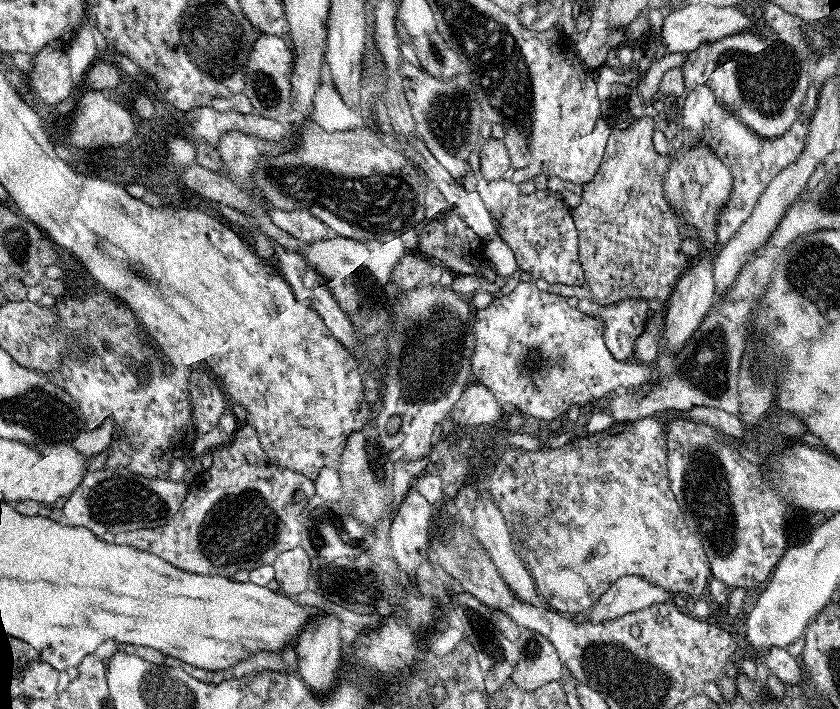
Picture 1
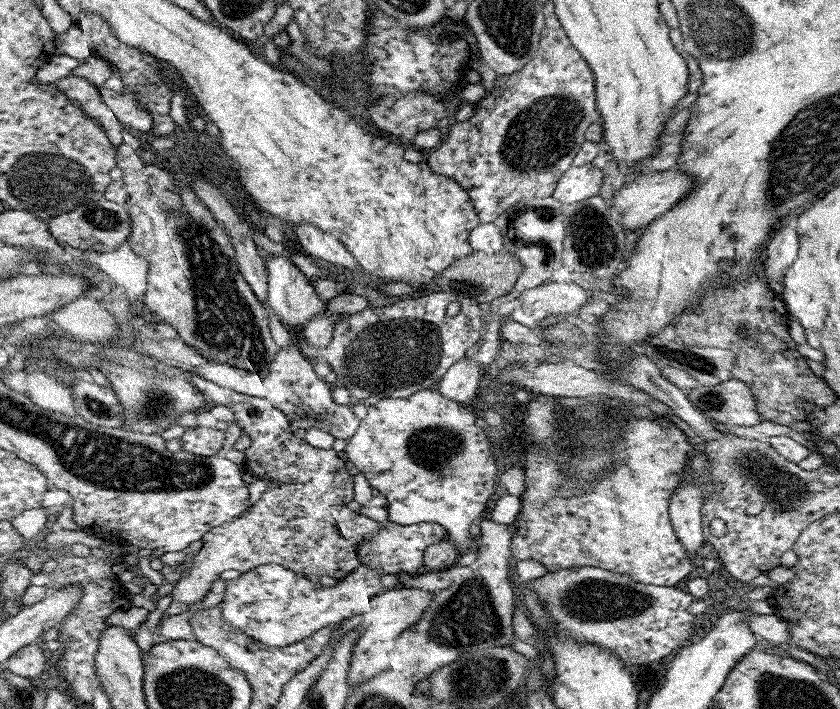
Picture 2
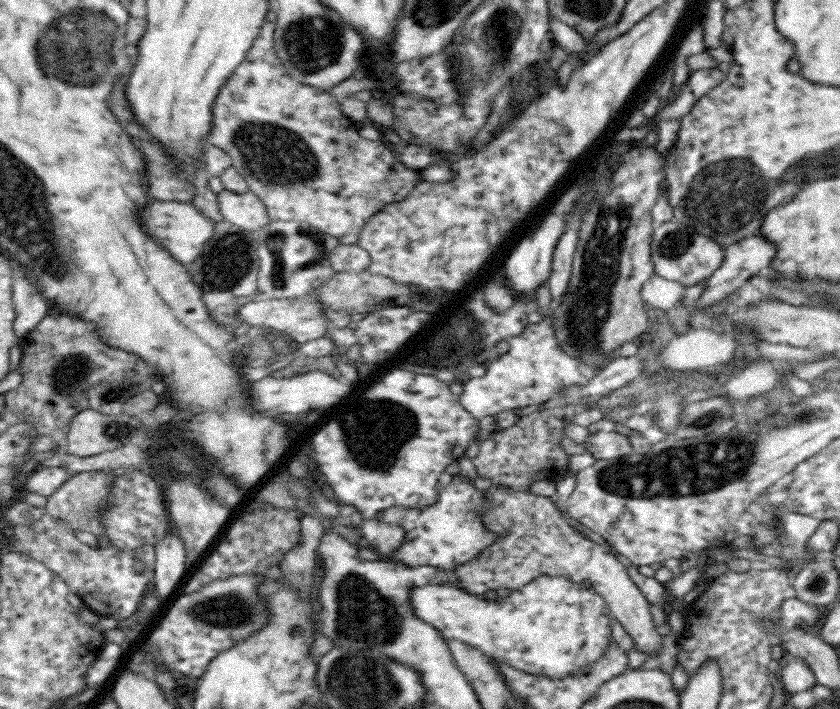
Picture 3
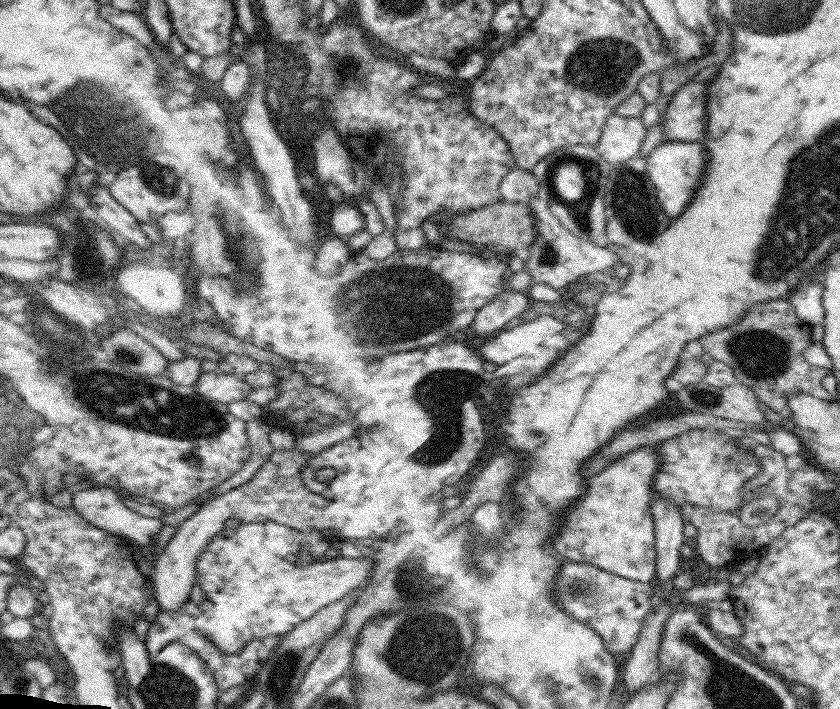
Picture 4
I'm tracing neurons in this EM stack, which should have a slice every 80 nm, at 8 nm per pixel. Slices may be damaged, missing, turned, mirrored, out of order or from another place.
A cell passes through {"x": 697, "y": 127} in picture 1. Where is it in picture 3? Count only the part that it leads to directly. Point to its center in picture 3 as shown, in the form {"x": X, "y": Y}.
{"x": 557, "y": 700}

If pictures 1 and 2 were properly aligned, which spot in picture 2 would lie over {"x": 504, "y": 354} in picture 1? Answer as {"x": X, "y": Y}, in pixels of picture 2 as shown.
{"x": 416, "y": 422}

